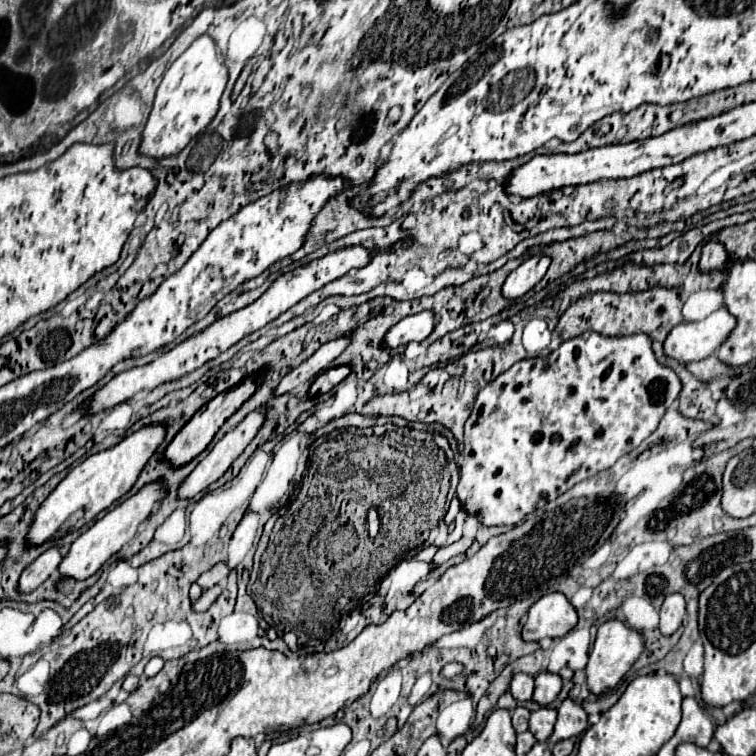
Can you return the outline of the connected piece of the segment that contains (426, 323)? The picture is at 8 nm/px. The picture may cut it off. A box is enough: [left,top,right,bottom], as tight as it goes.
[385,311,437,347]

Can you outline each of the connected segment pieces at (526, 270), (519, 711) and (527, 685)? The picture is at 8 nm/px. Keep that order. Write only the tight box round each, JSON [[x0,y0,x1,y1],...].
[[503,255,551,299],[511,707,529,733],[509,673,533,701]]

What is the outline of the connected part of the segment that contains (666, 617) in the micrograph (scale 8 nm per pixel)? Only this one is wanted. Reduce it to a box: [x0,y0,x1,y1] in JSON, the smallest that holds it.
[661,593,685,635]

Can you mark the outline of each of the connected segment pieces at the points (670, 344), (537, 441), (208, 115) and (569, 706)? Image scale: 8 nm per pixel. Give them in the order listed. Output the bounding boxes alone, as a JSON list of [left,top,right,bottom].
[[663,307,733,363],[457,333,681,527],[139,35,229,159],[549,699,587,745]]

